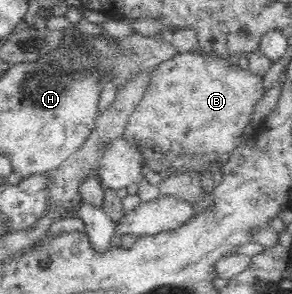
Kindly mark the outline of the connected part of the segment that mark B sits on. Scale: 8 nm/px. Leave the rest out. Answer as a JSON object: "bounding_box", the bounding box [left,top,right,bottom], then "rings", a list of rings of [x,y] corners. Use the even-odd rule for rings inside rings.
{"bounding_box":[121,51,265,178],"rings":[[[202,51],[179,53],[177,56],[165,60],[165,62],[156,66],[151,72],[150,84],[146,88],[145,96],[143,96],[142,101],[139,102],[137,108],[132,112],[121,138],[128,140],[131,144],[139,145],[138,149],[147,160],[148,168],[159,173],[162,178],[179,176],[181,172],[190,172],[192,174],[199,174],[200,176],[205,173],[213,175],[214,173],[222,172],[225,164],[229,162],[229,158],[233,152],[236,151],[236,148],[248,145],[243,142],[243,136],[245,136],[247,126],[251,124],[255,104],[257,104],[257,102],[263,98],[263,94],[265,94],[265,90],[263,89],[263,76],[259,75],[259,80],[257,80],[257,78],[255,78],[257,75],[258,74],[253,74],[248,68],[241,68],[239,65],[229,64],[224,56],[217,56],[216,54]]]}

